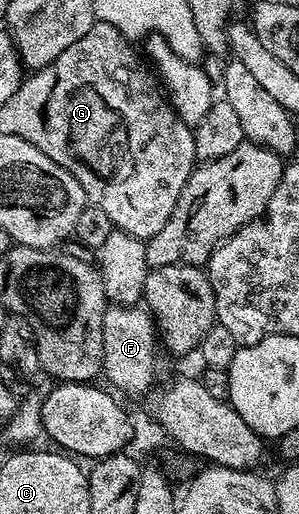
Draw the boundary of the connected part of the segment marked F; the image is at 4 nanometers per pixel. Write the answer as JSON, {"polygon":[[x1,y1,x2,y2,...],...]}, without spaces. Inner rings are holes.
{"polygon":[[108,306,105,310,103,317,103,353,104,353,104,363,102,365,102,374,105,379,109,379,110,386,115,385,119,390,129,394,129,395,139,395,145,392,153,383,155,377,155,343,157,344,157,327,154,323,152,316,140,306]]}

